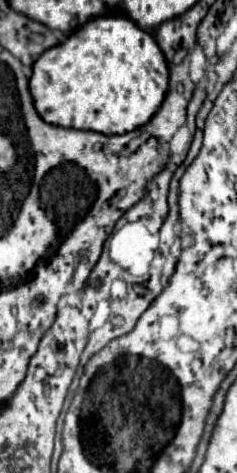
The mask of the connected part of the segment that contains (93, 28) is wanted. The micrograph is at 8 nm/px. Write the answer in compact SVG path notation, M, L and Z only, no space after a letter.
M97 17L67 37L65 43L47 49L33 65L29 81L37 113L51 125L97 131L103 135L129 133L145 123L159 111L169 87L169 67L161 59L157 41L141 31L131 19L125 17Z

